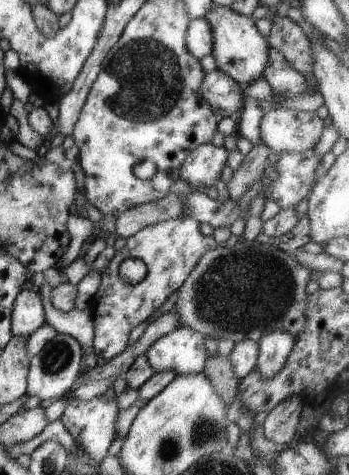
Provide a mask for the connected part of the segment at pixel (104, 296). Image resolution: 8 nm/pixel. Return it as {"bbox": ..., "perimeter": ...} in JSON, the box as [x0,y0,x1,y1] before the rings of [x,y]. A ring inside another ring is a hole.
{"bbox":[90,215,217,360],"perimeter":[[[186,215],[148,224],[125,238],[124,247],[115,251],[100,273],[100,283],[90,306],[92,348],[97,357],[109,360],[122,353],[128,345],[128,334],[133,327],[142,323],[173,291],[177,291],[200,257],[217,246],[212,236],[204,236],[200,232],[198,225],[193,217]],[[128,257],[136,257],[146,266],[144,279],[134,285],[122,283],[118,275],[118,265]]]}

